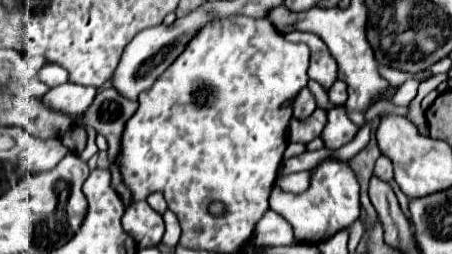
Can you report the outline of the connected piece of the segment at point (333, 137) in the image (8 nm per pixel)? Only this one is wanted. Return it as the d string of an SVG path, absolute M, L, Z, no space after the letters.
M334 107L334 109L328 109L328 123L322 131L322 141L324 141L324 147L330 147L330 149L338 149L342 147L344 143L352 141L354 135L358 133L356 125L352 125L352 121L346 117L346 109L344 107Z

